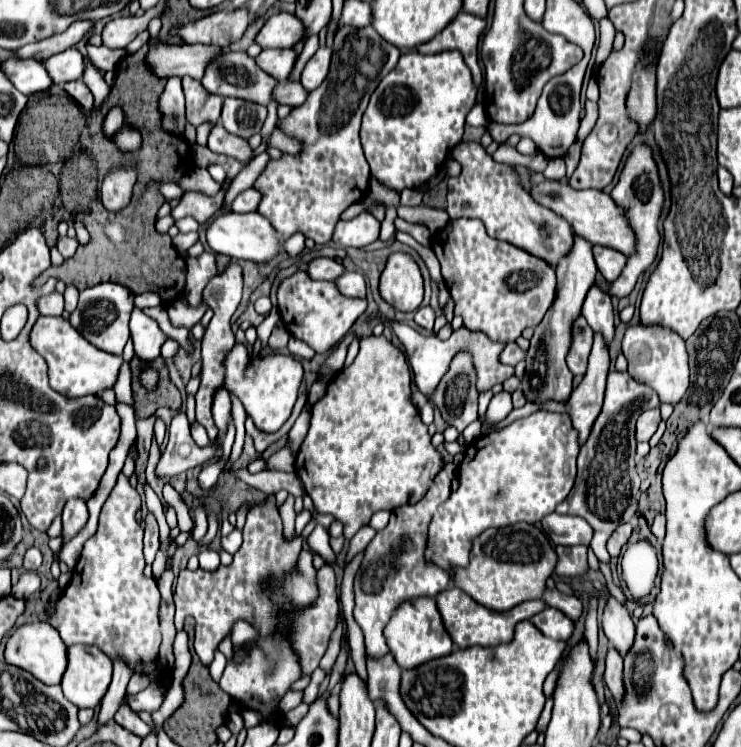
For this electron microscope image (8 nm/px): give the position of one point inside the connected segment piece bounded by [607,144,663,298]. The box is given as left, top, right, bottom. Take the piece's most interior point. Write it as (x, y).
(638, 192)

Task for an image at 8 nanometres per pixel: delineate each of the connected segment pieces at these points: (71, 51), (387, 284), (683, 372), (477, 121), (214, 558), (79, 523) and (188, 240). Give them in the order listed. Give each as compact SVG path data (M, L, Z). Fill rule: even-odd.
M67 48L41 62L43 62L47 74L51 76L53 84L65 84L69 80L79 80L83 76L85 58L75 48Z
M391 254L379 280L381 298L399 312L413 312L423 300L423 278L409 254Z
M641 322L635 326L629 326L623 336L623 354L629 362L629 374L639 382L647 382L647 386L651 386L659 394L661 402L677 404L687 392L689 388L687 350L685 350L683 338L671 328L665 328L659 324L645 326Z
M475 106L471 112L469 112L469 116L467 116L467 124L471 124L471 126L487 126L487 116L485 116L485 110L483 110L483 106Z
M213 550L199 552L199 568L201 570L217 570L219 568L219 552L213 552Z
M71 500L67 502L63 510L63 544L69 542L87 522L87 504L83 500Z
M189 232L189 234L177 234L175 238L173 238L173 248L177 250L177 252L185 252L191 244L195 244L195 240L197 240L197 232Z

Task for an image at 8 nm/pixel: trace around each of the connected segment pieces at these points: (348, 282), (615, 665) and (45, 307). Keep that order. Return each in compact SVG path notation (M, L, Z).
M343 272L337 280L337 290L345 296L365 298L365 278L359 272Z
M609 646L609 650L607 650L605 664L607 664L605 682L607 682L613 698L619 702L619 698L623 696L623 678L621 678L623 676L623 658L613 646Z
M57 290L37 298L37 310L43 316L61 316L63 314L63 294L59 294Z

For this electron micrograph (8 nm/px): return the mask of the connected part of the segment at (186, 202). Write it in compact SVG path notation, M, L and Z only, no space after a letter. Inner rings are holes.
M221 186L221 190L215 196L207 196L203 192L185 192L179 206L173 208L173 218L179 220L183 216L193 216L199 224L207 224L221 208L225 202L227 188Z

